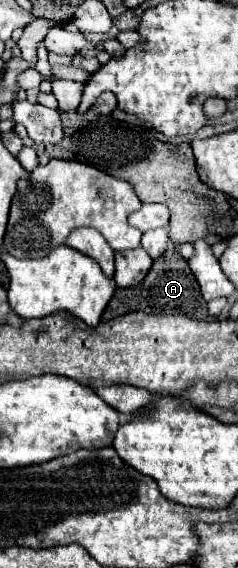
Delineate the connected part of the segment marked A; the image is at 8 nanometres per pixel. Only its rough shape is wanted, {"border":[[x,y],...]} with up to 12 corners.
{"border":[[167,249],[101,321],[131,311],[211,321],[187,261]]}

